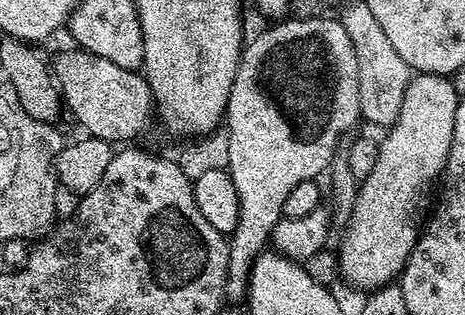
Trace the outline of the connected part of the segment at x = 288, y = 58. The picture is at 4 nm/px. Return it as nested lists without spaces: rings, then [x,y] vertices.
[[[283,18],[281,21],[270,25],[267,31],[262,31],[254,40],[247,42],[242,49],[242,60],[236,69],[236,81],[232,81],[232,93],[228,97],[228,105],[226,106],[226,118],[224,124],[228,129],[228,161],[227,168],[229,170],[232,181],[236,185],[236,197],[240,201],[240,217],[238,224],[234,230],[234,234],[229,236],[228,246],[230,256],[228,257],[228,269],[226,270],[226,290],[225,298],[242,299],[247,298],[250,290],[250,270],[254,262],[258,260],[258,256],[267,250],[268,244],[271,242],[274,227],[284,217],[282,210],[284,209],[284,200],[288,197],[288,193],[292,193],[292,189],[296,189],[296,185],[300,185],[300,181],[308,181],[309,179],[317,180],[318,175],[325,176],[329,172],[330,164],[339,154],[338,142],[341,141],[342,135],[346,135],[350,131],[350,127],[354,127],[360,123],[362,110],[360,109],[360,93],[358,92],[358,70],[356,69],[356,49],[352,49],[352,41],[348,38],[348,33],[344,33],[344,25],[337,18],[334,19],[290,19]]]

